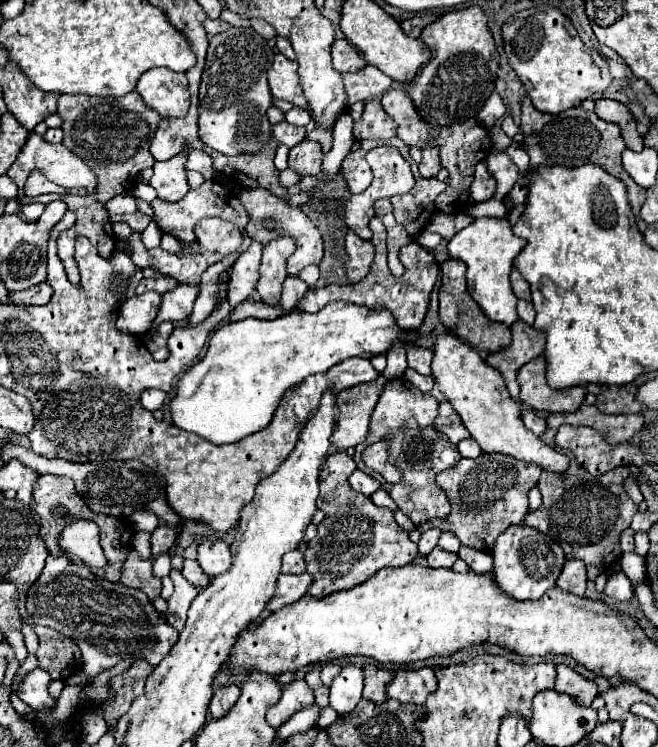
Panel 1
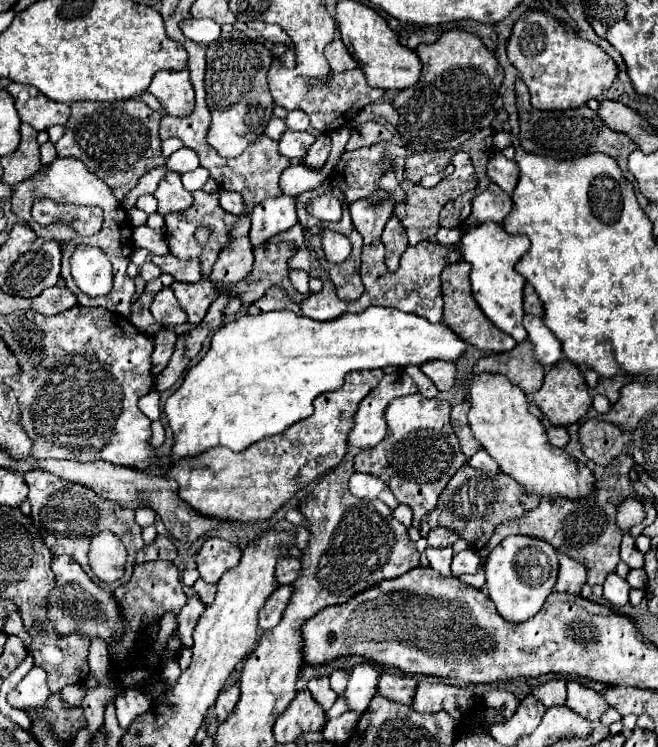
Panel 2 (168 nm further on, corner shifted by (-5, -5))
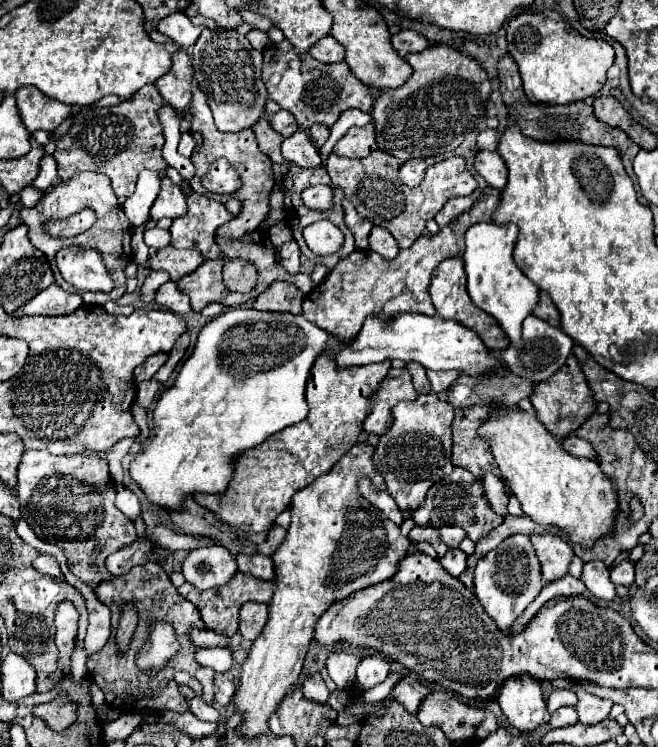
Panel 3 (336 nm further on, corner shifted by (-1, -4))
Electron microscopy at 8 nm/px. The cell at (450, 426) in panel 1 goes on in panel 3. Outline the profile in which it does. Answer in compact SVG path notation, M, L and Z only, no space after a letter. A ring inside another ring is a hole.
M467 407L467 409L455 409L453 419L453 457L451 463L457 467L463 467L475 475L475 479L483 481L483 473L497 475L503 485L505 493L511 497L513 491L507 487L501 473L497 473L497 463L491 455L489 445L477 435L479 427L489 419L491 411L487 407Z

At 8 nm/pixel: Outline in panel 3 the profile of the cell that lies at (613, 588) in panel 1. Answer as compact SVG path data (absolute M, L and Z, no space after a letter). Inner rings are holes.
M599 559L589 561L589 563L583 565L581 581L589 589L589 593L593 597L597 597L599 601L603 601L603 603L613 601L613 597L615 597L615 585L609 581L609 569Z

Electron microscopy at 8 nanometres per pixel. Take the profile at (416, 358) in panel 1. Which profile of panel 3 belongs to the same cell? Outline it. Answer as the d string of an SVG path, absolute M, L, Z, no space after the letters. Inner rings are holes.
M427 371L427 377L431 381L431 389L441 393L459 377L459 371Z

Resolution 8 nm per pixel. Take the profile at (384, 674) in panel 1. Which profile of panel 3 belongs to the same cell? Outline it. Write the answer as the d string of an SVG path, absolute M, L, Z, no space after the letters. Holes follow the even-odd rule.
M405 675L405 679L401 679L397 683L397 687L391 691L391 697L399 703L403 703L403 707L407 707L407 711L411 711L413 715L419 711L421 701L431 693L429 683L421 683L421 679L417 679L417 675Z

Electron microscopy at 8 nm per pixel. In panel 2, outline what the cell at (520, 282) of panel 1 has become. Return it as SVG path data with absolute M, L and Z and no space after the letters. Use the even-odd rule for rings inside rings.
M525 284L525 290L523 290L523 308L527 314L533 314L533 316L543 316L543 304L539 302L535 290L531 284Z

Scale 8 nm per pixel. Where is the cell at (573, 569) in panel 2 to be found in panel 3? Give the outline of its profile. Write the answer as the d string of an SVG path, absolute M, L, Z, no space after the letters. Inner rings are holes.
M533 533L529 535L529 539L535 547L535 555L539 555L545 583L551 583L567 575L567 567L575 553L573 547L563 537L559 537L557 533L543 533L543 535Z

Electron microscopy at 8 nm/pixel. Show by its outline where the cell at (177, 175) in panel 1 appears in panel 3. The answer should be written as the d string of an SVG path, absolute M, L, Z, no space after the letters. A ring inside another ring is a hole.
M169 177L161 179L161 191L151 207L151 219L159 221L163 217L181 217L185 213L185 195Z

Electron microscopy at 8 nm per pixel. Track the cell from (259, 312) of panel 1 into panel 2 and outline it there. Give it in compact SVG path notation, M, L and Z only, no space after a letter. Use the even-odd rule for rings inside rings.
M279 286L269 288L261 300L257 300L255 304L249 306L247 314L263 314L263 312L271 312L271 310L291 310L291 312L299 314L299 306L295 302L291 302L291 298Z

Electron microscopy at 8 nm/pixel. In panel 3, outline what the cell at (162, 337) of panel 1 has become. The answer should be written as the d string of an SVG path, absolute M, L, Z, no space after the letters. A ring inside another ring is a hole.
M159 353L159 355L155 355L155 357L149 357L143 365L139 365L135 371L133 371L133 377L135 377L135 381L147 381L147 379L151 379L159 369L161 369L161 365L167 361L167 355L165 353Z

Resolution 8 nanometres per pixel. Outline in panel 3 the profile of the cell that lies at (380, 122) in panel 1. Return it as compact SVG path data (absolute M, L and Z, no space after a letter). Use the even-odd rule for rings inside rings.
M367 123L363 127L351 127L343 139L337 141L333 147L333 153L339 157L349 157L349 159L363 159L371 151L375 151L375 133L373 133L373 123Z

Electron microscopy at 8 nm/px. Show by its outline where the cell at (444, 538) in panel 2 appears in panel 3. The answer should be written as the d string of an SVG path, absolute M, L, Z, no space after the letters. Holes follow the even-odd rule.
M445 525L445 527L439 529L439 533L441 533L441 539L449 547L459 547L459 543L467 537L467 533L461 527L455 527L455 525Z

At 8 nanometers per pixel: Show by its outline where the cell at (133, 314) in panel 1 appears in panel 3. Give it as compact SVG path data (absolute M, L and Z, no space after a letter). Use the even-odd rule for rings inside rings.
M167 281L167 283L163 283L159 287L155 303L159 307L163 307L163 309L169 309L169 311L177 313L177 315L185 315L185 313L191 311L189 297L183 291L179 291L179 287L177 287L175 281Z

